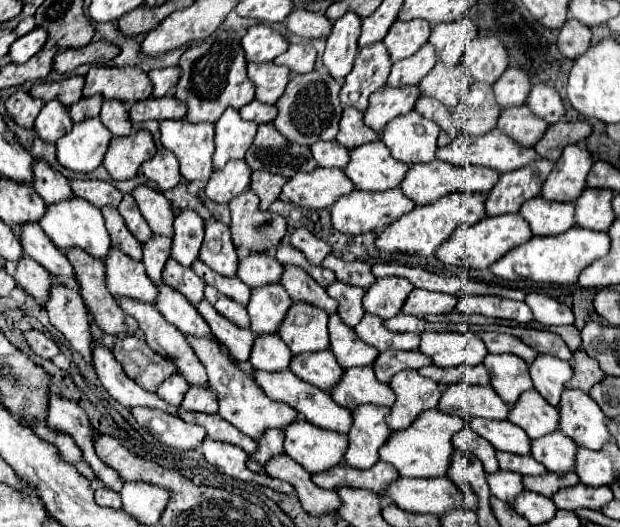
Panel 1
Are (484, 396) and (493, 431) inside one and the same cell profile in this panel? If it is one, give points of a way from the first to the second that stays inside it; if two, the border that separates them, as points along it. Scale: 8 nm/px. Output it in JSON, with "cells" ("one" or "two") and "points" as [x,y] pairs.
{"cells":"two","points":[[468,422],[468,419],[470,419],[470,417],[481,417],[489,420],[507,420]]}

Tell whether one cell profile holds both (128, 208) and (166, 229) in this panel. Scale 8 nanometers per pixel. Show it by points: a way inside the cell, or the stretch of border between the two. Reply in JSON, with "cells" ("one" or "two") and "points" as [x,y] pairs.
{"cells":"two","points":[[132,194],[132,197],[134,197],[138,204],[140,213],[148,222],[153,234]]}

